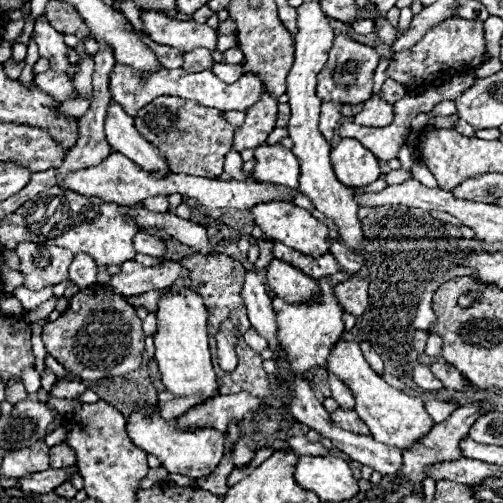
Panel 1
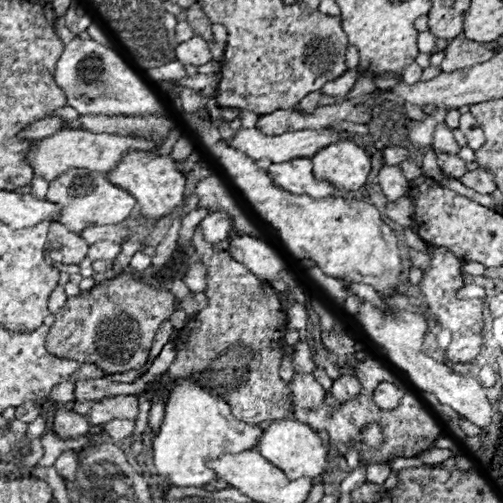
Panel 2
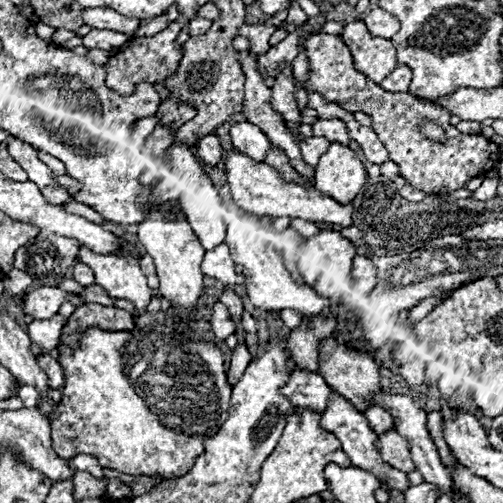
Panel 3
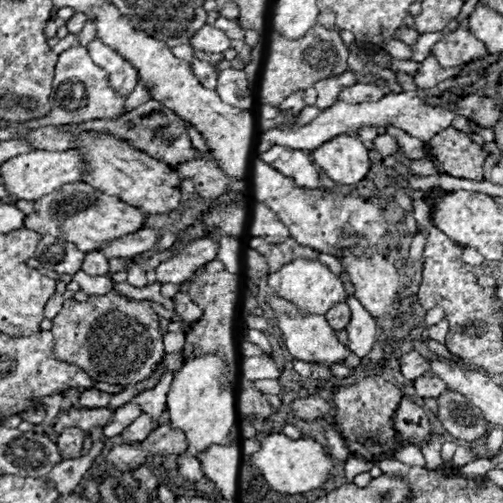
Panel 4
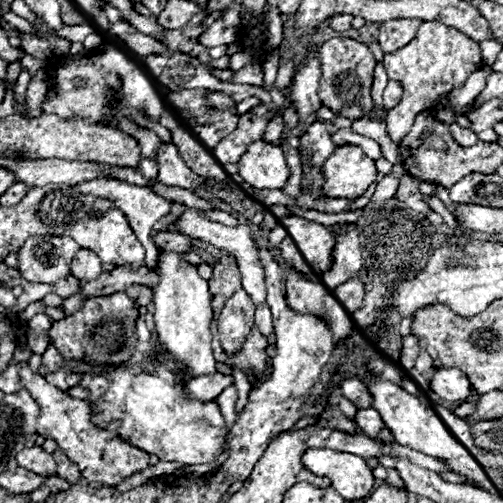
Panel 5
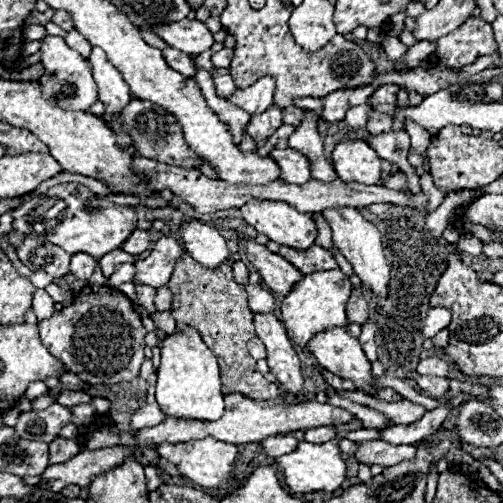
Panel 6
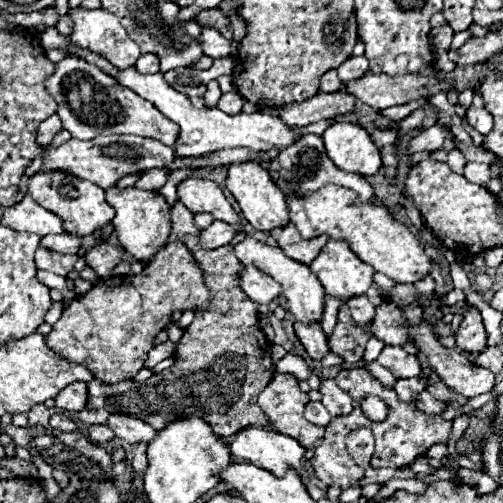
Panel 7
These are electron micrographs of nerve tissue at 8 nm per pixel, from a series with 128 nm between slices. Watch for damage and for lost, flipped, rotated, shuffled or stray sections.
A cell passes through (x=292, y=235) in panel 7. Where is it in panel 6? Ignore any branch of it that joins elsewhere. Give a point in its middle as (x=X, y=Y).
(x=306, y=261)

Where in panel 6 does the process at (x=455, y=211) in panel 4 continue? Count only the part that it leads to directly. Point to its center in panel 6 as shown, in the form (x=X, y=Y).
(x=494, y=212)

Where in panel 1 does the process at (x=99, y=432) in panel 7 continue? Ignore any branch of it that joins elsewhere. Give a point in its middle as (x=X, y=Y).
(x=169, y=408)

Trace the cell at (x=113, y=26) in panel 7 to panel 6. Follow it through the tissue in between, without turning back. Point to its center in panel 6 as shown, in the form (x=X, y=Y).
(x=113, y=92)

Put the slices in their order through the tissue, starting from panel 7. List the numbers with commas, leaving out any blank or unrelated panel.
7, 2, 4, 6, 1, 5, 3

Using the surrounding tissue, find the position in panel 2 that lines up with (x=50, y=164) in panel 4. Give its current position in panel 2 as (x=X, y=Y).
(x=56, y=153)

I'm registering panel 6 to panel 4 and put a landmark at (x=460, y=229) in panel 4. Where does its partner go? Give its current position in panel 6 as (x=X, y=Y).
(x=466, y=229)

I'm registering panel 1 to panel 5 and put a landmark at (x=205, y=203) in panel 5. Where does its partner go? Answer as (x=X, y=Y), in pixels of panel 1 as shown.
(x=198, y=209)

